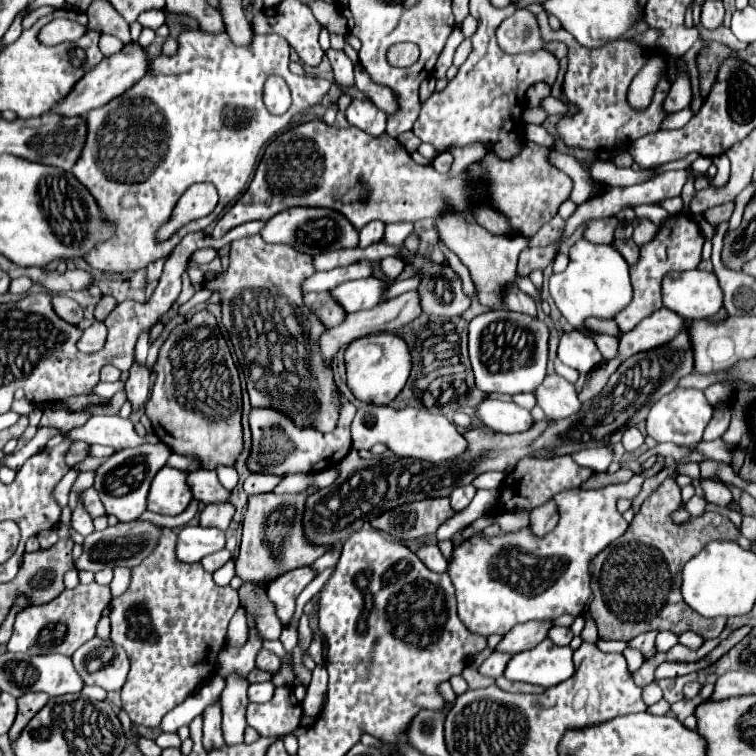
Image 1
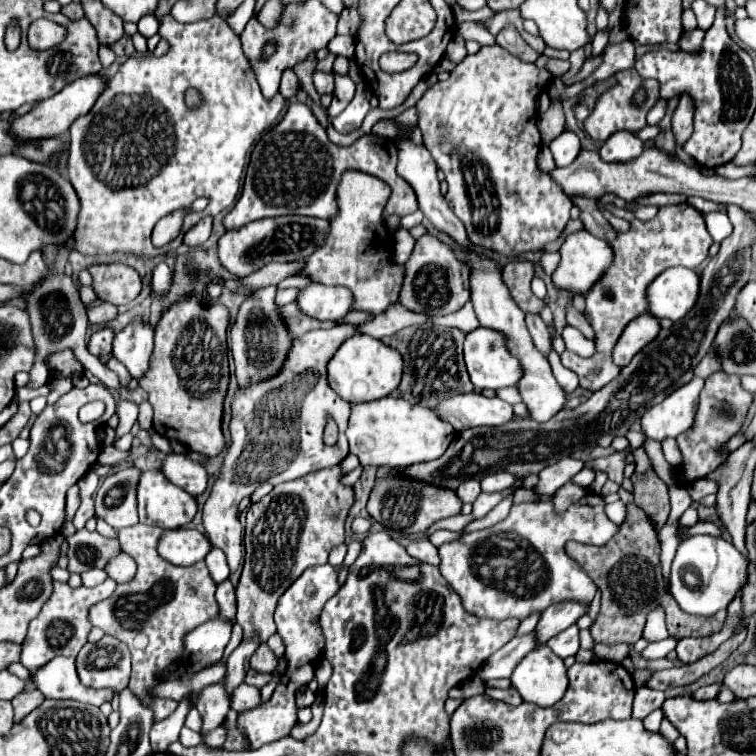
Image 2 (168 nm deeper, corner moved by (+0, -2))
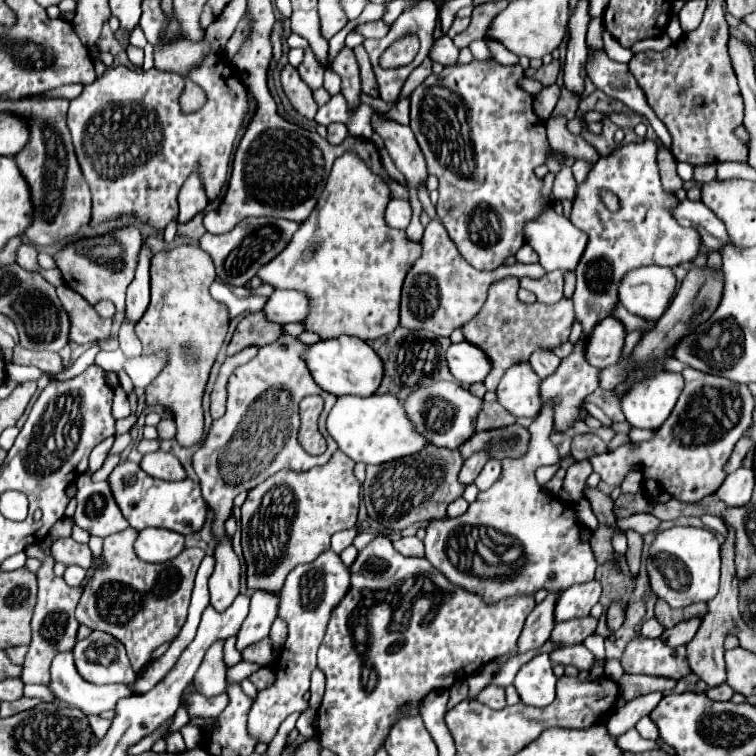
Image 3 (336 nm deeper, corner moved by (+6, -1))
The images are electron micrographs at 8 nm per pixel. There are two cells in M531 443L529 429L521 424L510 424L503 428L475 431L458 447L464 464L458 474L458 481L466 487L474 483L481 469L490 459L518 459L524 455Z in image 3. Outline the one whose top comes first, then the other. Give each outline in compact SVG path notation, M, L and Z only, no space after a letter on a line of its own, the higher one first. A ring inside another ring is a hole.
M510 424L503 428L475 431L458 447L458 451L464 461L480 451L486 451L490 459L502 461L504 458L518 459L524 455L530 443L528 428L521 424Z
M480 451L472 454L468 460L464 461L461 471L458 474L458 481L462 486L466 487L474 483L477 475L481 473L481 469L490 460L490 455L486 451Z

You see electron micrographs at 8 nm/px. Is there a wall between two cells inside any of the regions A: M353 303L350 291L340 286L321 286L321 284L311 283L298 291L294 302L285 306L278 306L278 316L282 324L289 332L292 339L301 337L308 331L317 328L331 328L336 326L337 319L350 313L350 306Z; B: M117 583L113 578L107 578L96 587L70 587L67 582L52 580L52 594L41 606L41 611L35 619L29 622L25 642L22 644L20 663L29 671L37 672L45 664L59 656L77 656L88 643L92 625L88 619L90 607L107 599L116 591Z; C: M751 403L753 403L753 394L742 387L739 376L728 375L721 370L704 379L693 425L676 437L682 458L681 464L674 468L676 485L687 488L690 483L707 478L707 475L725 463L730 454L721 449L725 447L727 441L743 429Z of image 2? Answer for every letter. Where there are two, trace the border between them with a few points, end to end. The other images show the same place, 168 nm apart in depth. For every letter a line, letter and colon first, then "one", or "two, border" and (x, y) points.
A: two, border (294, 301), (294, 304), (309, 317), (321, 321), (334, 322)
B: one
C: one

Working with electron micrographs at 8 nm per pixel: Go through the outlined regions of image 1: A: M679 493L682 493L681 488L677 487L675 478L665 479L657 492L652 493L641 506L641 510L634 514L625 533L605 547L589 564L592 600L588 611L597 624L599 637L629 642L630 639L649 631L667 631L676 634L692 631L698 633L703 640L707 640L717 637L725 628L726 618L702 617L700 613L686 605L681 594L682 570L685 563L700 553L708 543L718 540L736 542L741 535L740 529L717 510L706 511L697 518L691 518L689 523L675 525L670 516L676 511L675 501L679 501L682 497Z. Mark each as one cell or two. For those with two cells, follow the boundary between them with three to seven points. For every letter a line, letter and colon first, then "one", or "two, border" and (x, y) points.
A: one

